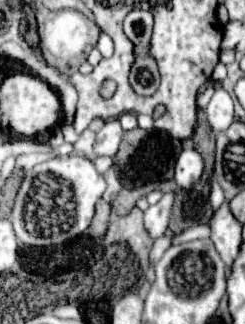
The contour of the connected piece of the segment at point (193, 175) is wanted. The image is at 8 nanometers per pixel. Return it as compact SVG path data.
M191 147L183 149L181 155L177 157L177 165L175 165L175 183L181 189L191 189L199 181L201 173L203 173L201 155Z

